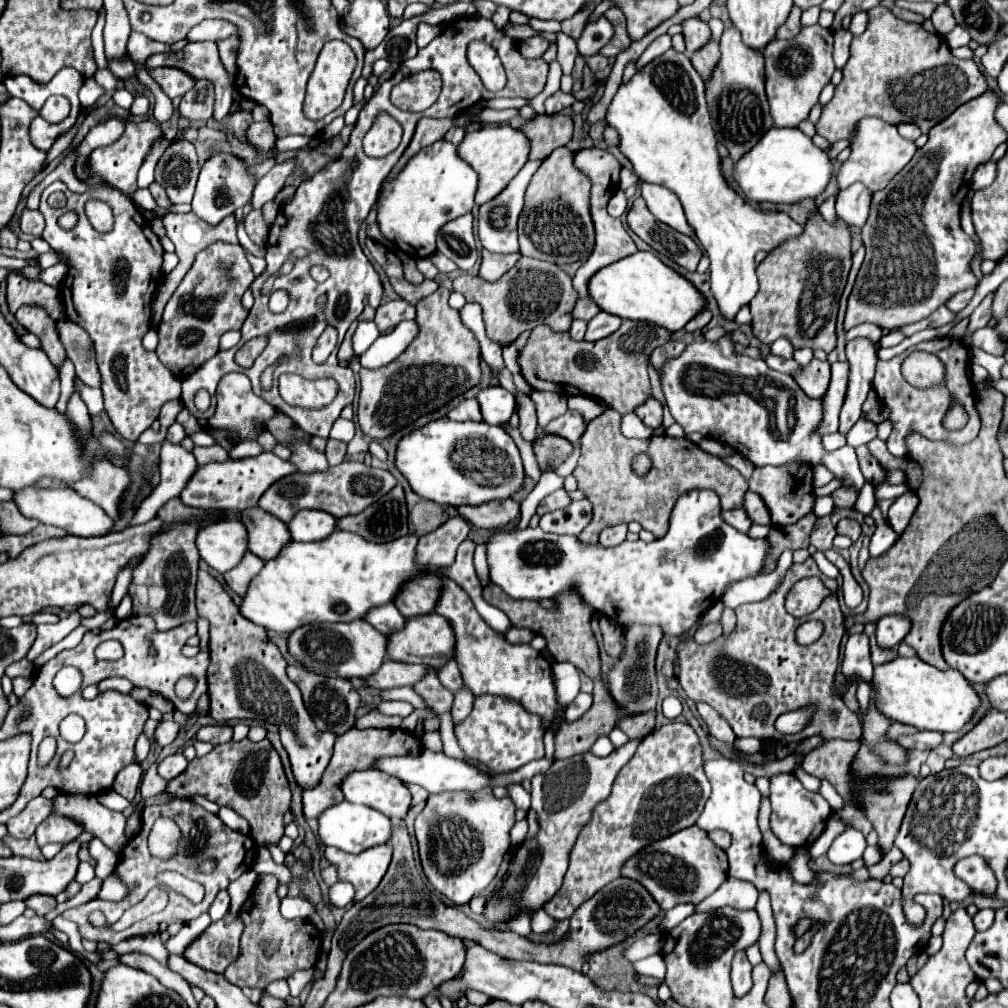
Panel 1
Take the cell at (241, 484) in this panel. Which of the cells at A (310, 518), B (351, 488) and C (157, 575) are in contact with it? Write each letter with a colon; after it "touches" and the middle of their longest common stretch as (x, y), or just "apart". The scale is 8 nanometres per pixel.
A: apart
B: touches (272, 483)
C: touches (202, 507)

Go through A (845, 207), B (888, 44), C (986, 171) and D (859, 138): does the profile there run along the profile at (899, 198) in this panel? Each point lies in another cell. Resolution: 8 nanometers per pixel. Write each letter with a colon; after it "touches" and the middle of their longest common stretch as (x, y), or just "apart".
A: touches (869, 209)
B: touches (954, 110)
C: touches (974, 171)
D: touches (897, 172)

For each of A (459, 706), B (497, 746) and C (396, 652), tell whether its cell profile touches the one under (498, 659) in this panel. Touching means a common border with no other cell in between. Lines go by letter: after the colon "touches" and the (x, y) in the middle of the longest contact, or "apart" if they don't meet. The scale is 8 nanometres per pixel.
A: touches (470, 689)
B: touches (518, 702)
C: touches (451, 629)

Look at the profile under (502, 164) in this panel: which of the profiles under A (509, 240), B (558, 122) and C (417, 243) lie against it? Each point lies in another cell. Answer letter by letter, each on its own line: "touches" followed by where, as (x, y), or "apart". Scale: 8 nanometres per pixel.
A: touches (505, 186)
B: touches (527, 142)
C: touches (471, 169)

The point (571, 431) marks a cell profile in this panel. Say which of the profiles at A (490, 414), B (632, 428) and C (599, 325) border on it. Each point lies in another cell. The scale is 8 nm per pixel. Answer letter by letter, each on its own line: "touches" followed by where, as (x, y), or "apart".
A: apart
B: apart
C: apart

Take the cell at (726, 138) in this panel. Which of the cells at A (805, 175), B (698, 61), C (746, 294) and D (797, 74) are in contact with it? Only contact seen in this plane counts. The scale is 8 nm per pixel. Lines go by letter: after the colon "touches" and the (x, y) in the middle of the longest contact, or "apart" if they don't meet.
A: touches (754, 143)
B: touches (715, 64)
C: touches (709, 113)
D: touches (764, 88)

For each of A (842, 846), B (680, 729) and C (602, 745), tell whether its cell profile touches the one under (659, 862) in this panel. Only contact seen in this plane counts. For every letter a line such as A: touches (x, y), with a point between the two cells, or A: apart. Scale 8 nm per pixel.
A: apart
B: touches (648, 844)
C: apart

